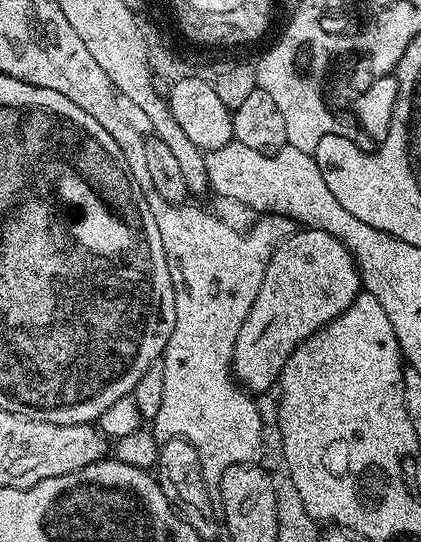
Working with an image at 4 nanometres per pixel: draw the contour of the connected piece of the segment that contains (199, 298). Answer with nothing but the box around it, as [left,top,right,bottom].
[152,207,296,508]

